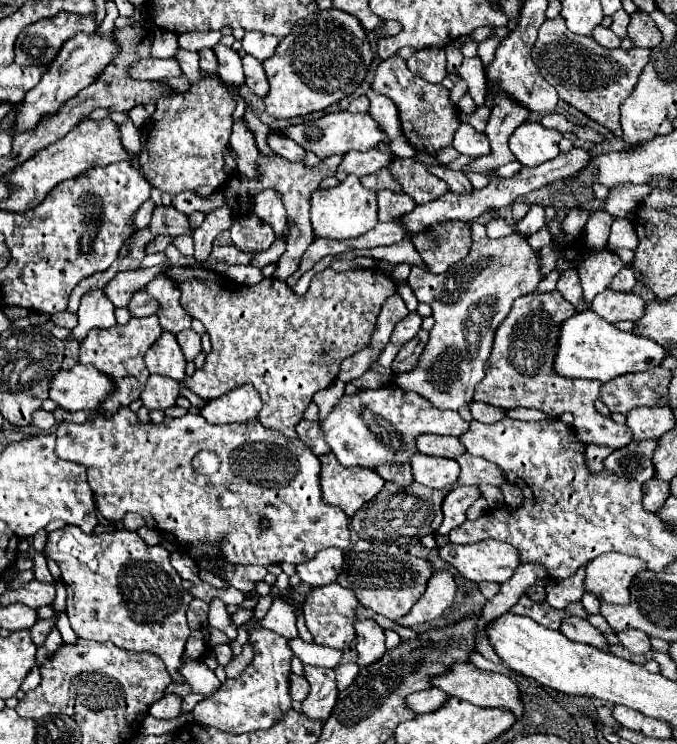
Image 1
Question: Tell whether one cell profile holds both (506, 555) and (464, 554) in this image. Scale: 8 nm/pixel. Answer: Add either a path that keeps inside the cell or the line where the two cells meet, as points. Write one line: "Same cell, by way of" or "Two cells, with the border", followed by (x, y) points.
Same cell, by way of (485, 557)

